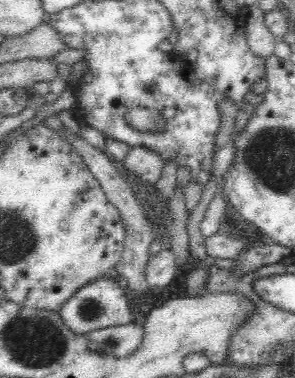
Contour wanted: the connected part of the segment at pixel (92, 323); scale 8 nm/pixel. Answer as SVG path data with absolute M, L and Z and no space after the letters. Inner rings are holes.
M101 276L97 280L92 280L87 286L81 286L61 308L59 315L65 325L76 333L87 335L91 331L107 328L108 326L119 326L129 324L136 320L134 318L134 307L131 305L130 297L126 289L121 288L117 283L118 278L113 279L107 276Z

